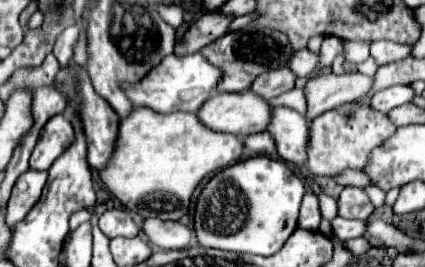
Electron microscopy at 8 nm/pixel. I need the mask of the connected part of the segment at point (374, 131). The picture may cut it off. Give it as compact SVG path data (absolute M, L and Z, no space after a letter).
M344 104L340 108L328 110L312 120L312 142L308 146L308 172L312 176L338 176L344 170L364 170L368 166L374 148L382 146L396 132L396 124L374 110L368 104Z

